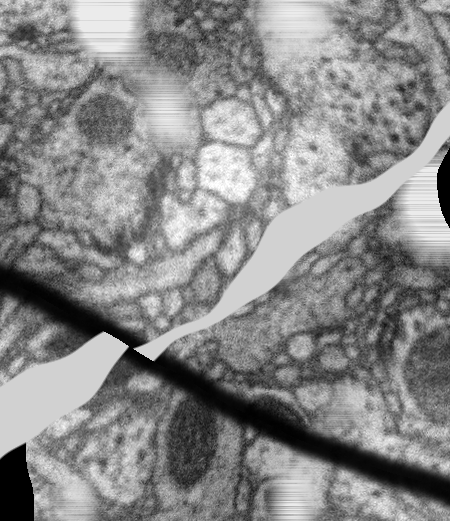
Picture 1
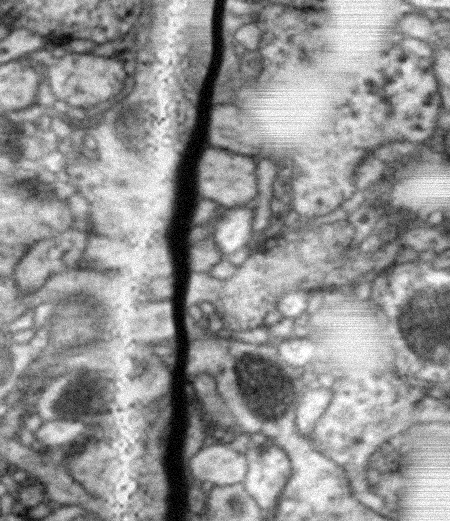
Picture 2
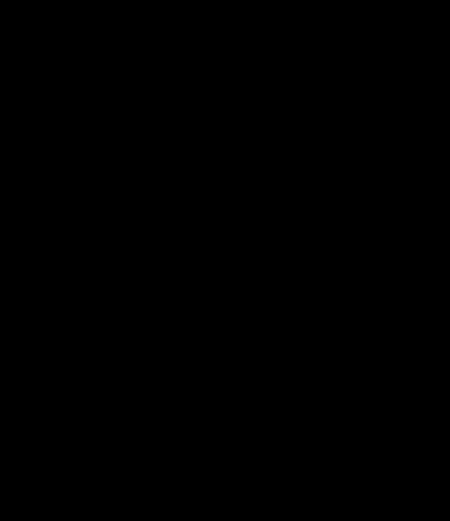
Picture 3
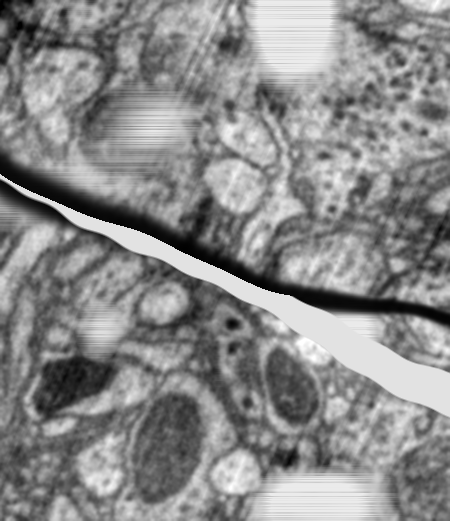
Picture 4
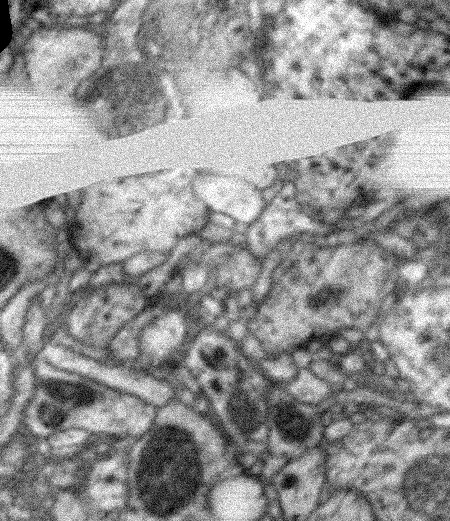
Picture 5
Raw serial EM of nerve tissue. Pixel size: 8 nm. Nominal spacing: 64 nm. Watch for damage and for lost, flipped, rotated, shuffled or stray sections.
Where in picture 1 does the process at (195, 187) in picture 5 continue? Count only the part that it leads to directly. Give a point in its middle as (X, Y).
(226, 170)

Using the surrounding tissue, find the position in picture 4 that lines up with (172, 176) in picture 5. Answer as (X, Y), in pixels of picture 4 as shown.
(168, 164)

